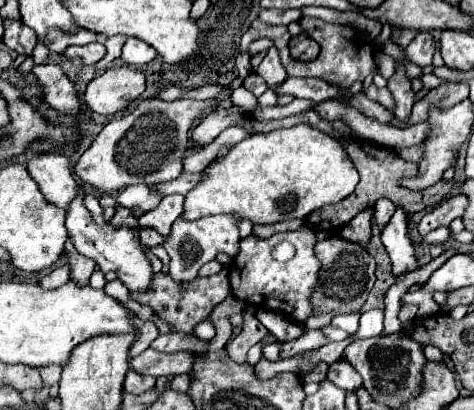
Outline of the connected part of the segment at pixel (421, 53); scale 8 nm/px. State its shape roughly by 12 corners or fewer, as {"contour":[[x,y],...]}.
{"contour":[[419,31],[403,49],[415,65],[431,65],[435,41],[429,31]]}

